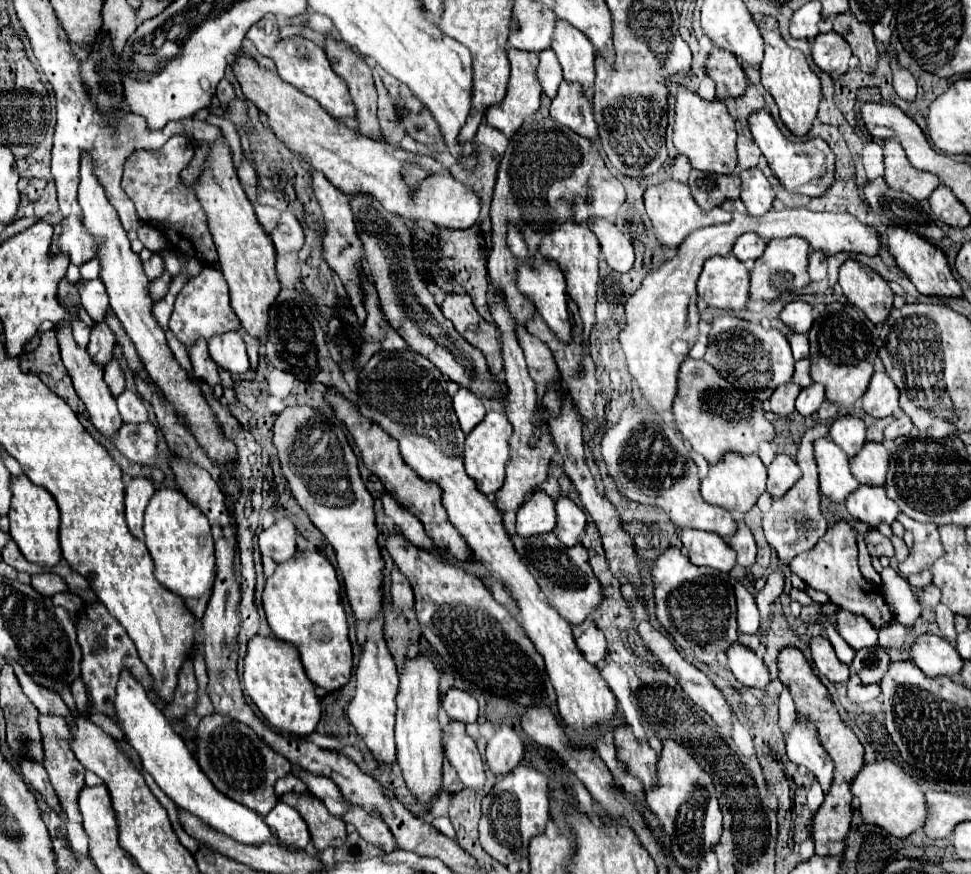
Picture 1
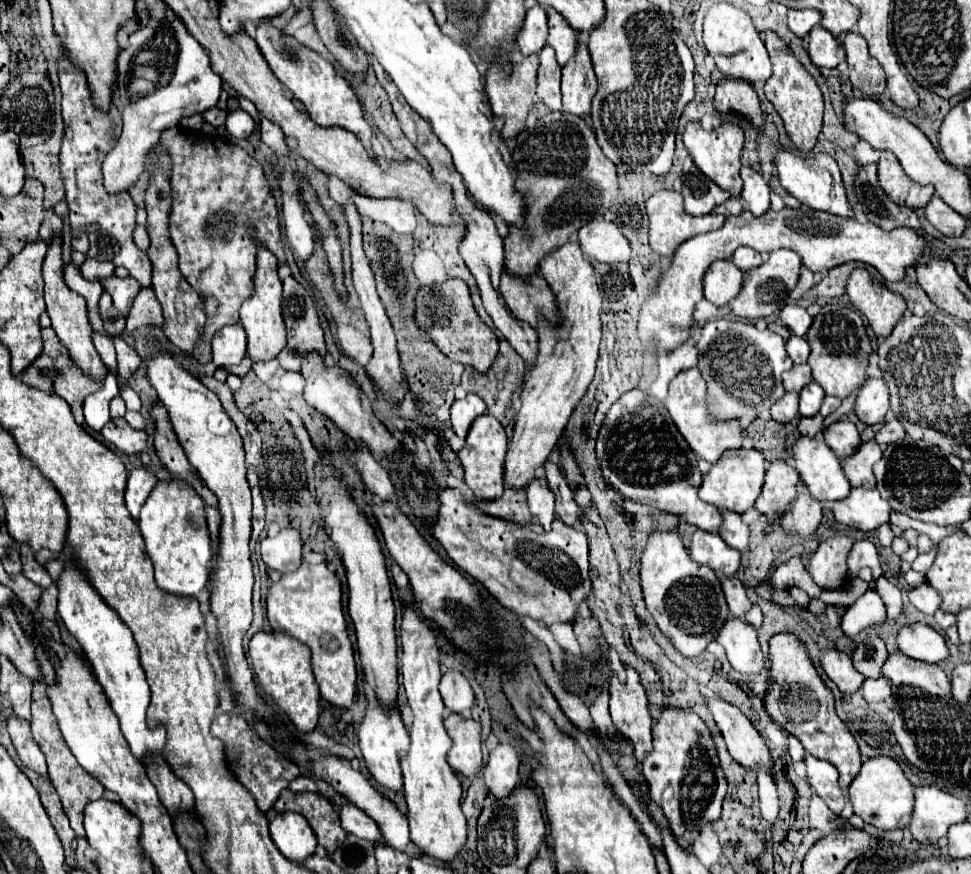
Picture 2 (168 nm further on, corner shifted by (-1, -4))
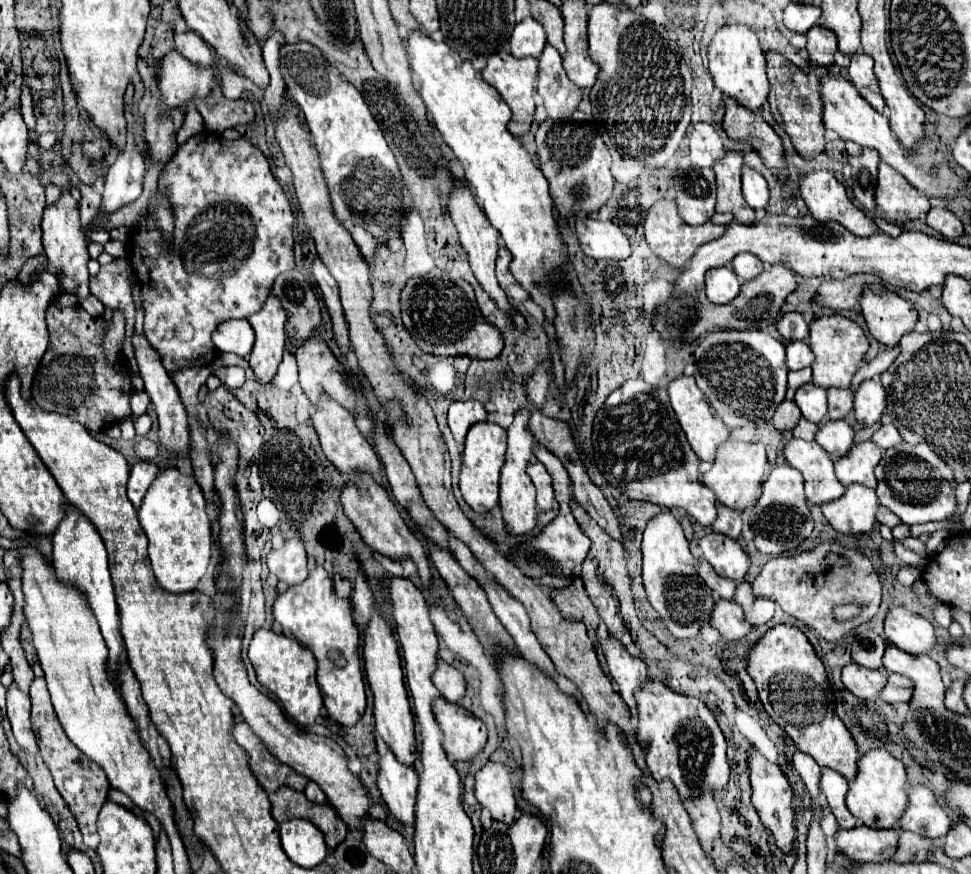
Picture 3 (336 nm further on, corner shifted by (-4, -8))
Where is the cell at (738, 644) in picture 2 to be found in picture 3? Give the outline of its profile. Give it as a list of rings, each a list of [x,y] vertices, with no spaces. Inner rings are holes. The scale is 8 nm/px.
[[[717,600],[717,606],[713,610],[713,628],[719,630],[719,634],[729,642],[729,644],[739,644],[743,638],[751,632],[753,624],[745,620],[743,608],[735,602],[725,602]]]

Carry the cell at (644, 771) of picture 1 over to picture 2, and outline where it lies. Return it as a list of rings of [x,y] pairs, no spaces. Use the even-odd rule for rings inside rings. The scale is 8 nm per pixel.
[[[626,666],[626,682],[610,678],[610,716],[620,734],[630,738],[638,762],[652,748],[652,716],[640,674]]]

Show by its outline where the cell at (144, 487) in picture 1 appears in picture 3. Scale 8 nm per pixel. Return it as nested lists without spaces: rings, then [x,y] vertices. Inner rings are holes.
[[[137,462],[131,468],[131,476],[129,476],[129,484],[127,484],[127,496],[137,510],[143,502],[143,496],[149,490],[151,482],[157,478],[157,474],[159,474],[159,468],[151,462]]]

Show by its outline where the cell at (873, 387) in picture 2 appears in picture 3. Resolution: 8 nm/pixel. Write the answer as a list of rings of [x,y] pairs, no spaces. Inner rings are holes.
[[[865,380],[855,394],[855,418],[861,426],[871,426],[879,422],[887,410],[887,394],[881,382]]]

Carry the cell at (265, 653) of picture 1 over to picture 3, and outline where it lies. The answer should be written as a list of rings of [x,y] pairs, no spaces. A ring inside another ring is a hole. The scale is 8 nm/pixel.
[[[261,628],[253,636],[249,644],[249,660],[255,668],[257,680],[281,702],[287,716],[297,722],[299,726],[311,726],[317,722],[323,706],[323,698],[315,680],[317,662],[315,656],[295,640],[289,640],[287,636],[275,634],[273,630]]]

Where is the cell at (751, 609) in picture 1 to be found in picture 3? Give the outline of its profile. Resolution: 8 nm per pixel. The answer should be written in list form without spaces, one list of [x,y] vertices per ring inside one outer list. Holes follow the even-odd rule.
[[[701,560],[701,564],[697,566],[697,570],[699,570],[701,578],[707,582],[707,586],[709,586],[717,596],[721,596],[721,598],[725,598],[725,600],[733,600],[735,590],[737,590],[737,582],[735,582],[735,580],[717,576],[715,570],[713,570],[705,560]]]

